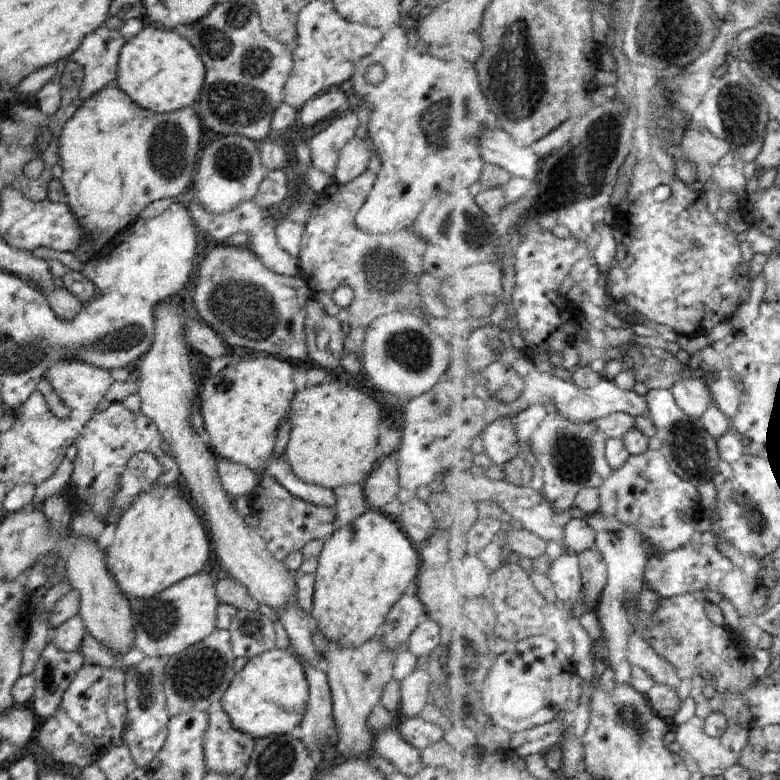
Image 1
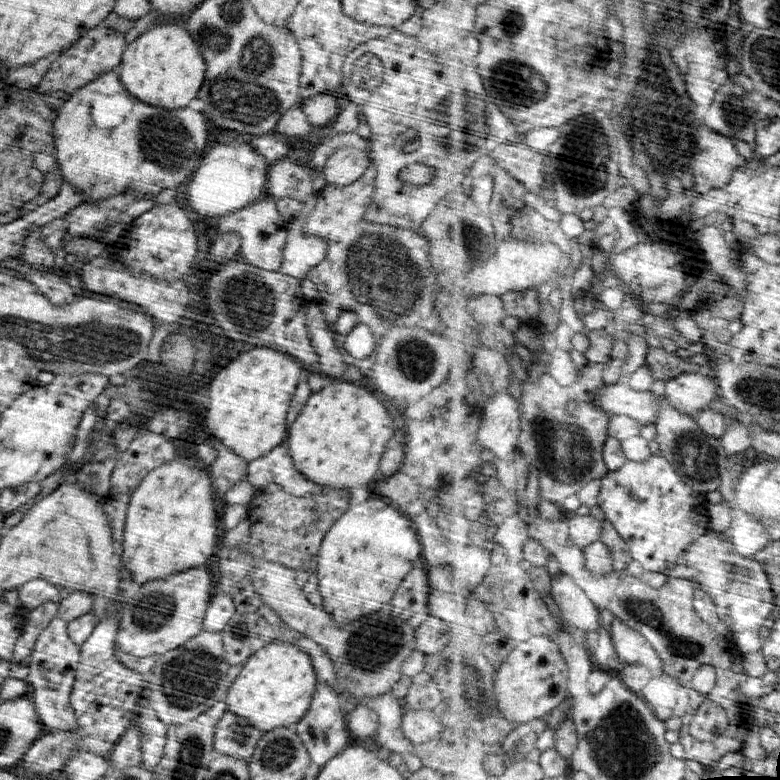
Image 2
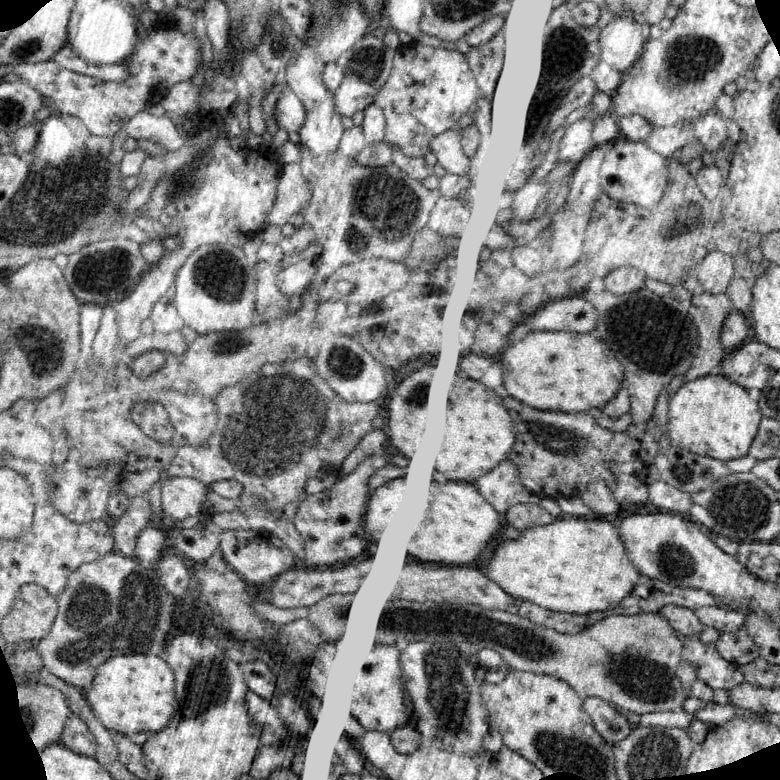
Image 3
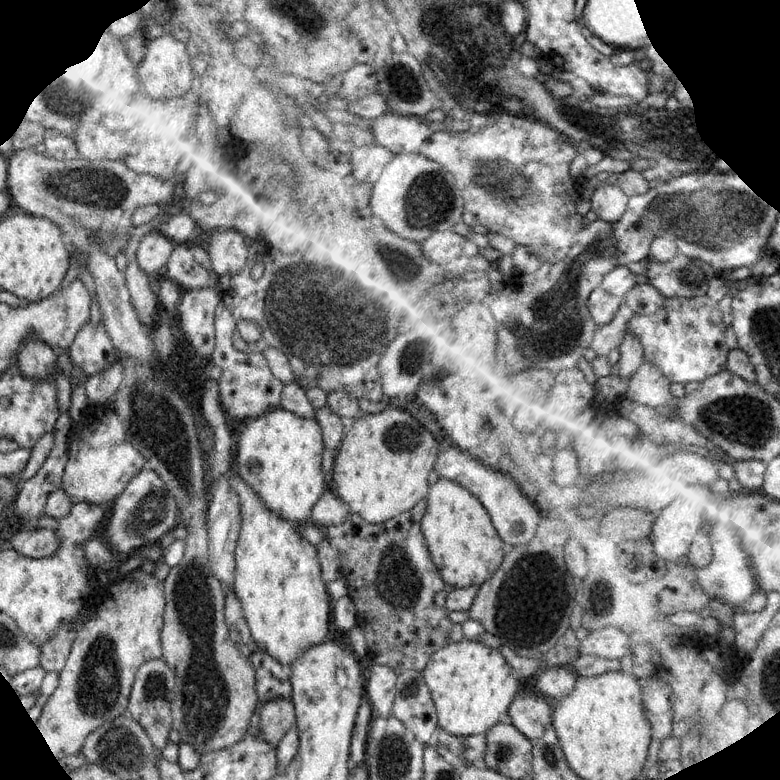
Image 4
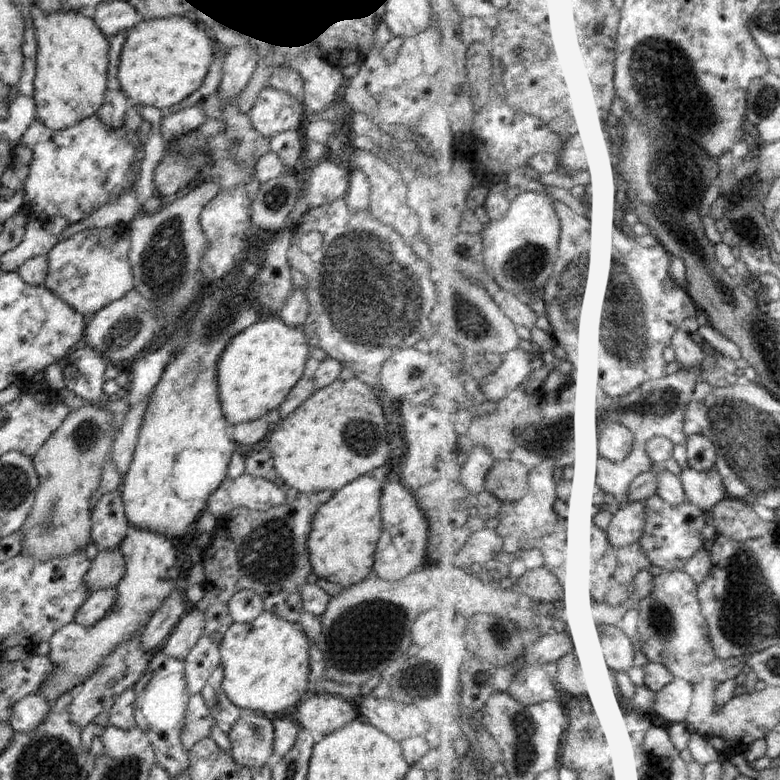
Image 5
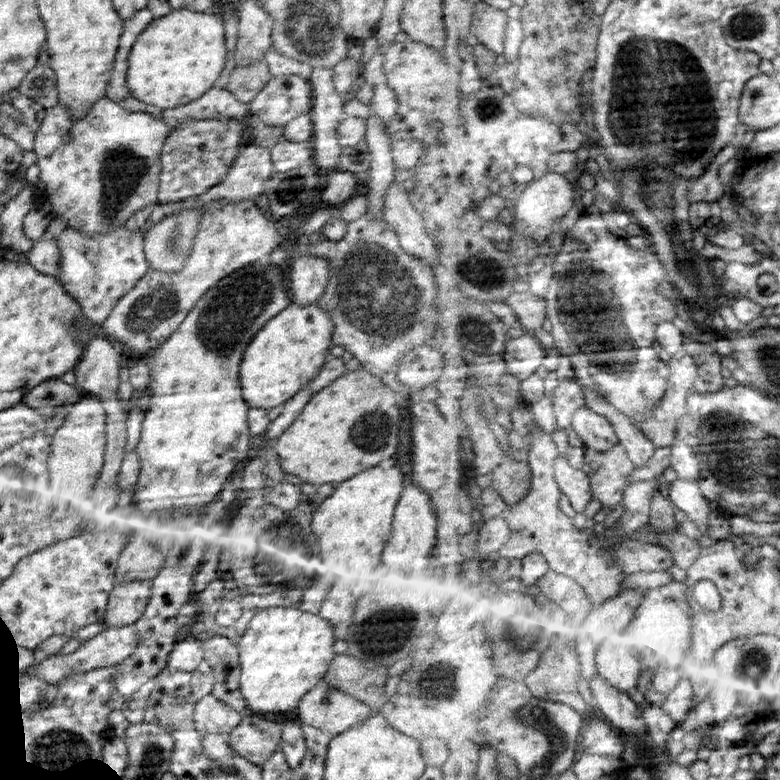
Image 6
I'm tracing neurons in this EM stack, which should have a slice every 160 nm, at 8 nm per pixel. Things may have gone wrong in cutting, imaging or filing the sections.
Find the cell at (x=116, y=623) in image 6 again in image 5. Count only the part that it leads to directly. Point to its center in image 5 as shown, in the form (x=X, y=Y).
(x=97, y=605)

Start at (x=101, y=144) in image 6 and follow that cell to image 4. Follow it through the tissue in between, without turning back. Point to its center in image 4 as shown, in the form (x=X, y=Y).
(x=18, y=408)

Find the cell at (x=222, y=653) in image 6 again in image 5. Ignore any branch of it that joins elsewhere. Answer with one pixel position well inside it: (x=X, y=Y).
(x=225, y=714)

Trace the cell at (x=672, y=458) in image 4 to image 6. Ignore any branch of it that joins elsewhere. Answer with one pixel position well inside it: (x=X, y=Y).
(x=616, y=661)

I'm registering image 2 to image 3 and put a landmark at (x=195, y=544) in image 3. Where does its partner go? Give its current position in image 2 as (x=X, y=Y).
(x=291, y=170)

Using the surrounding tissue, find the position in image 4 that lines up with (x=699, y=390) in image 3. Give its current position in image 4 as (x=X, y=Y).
(x=496, y=670)

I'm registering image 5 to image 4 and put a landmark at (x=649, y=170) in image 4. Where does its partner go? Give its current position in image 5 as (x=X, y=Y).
(x=741, y=370)

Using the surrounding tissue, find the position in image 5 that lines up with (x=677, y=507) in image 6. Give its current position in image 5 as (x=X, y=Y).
(x=692, y=507)

